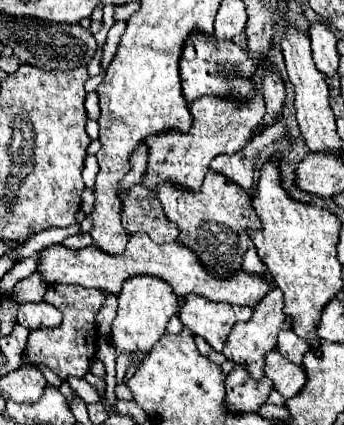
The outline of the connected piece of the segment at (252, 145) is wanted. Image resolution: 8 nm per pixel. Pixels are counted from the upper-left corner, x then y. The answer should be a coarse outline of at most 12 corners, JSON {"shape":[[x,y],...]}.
{"shape":[[276,122],[254,136],[238,154],[216,156],[210,170],[222,172],[246,192],[252,188],[254,160],[285,136]]}

